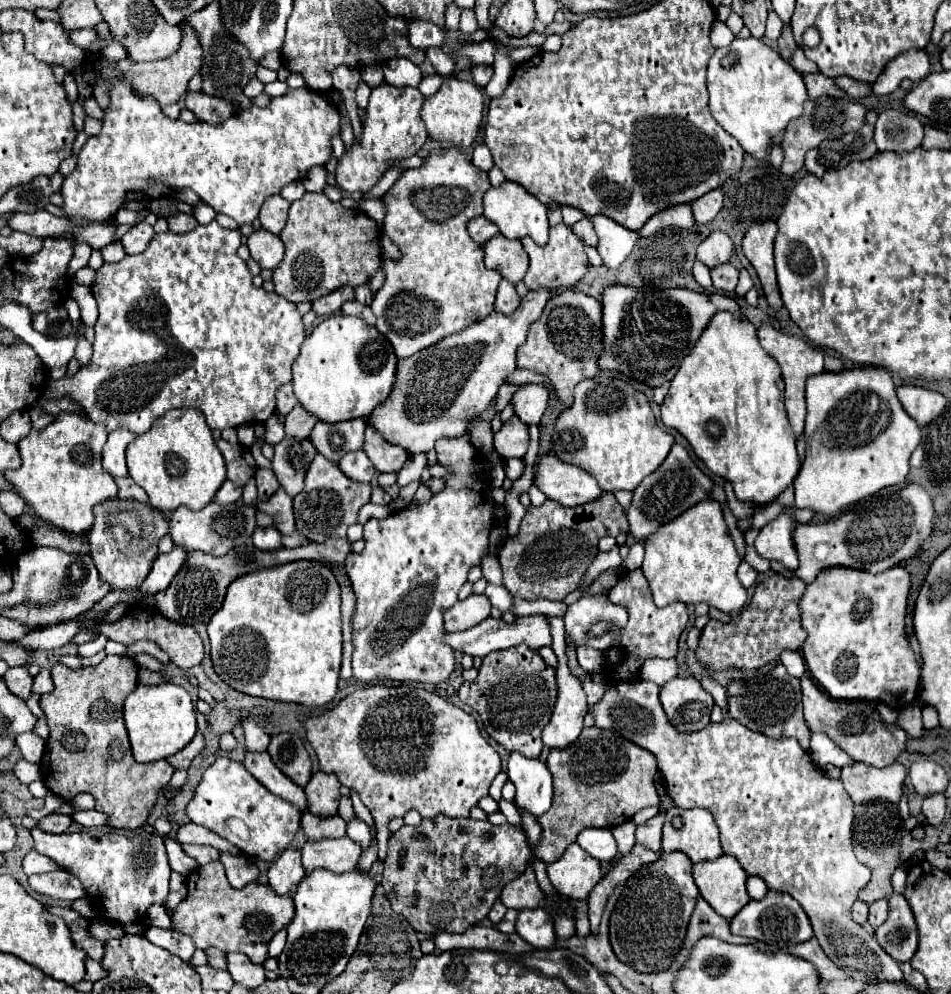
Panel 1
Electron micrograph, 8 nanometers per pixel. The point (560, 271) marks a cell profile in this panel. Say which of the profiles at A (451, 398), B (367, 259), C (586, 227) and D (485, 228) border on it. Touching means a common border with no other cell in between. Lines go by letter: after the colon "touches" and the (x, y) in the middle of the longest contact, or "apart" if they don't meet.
A: touches (543, 287)
B: apart
C: touches (577, 235)
D: apart

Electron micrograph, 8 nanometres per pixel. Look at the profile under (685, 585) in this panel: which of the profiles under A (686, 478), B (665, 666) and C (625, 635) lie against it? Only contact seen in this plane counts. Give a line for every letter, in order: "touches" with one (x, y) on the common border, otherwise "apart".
A: touches (676, 517)
B: apart
C: touches (652, 598)

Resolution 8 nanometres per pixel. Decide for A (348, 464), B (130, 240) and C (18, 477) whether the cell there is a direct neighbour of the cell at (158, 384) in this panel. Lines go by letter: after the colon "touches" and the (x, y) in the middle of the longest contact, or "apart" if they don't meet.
A: apart
B: touches (143, 249)
C: touches (98, 422)

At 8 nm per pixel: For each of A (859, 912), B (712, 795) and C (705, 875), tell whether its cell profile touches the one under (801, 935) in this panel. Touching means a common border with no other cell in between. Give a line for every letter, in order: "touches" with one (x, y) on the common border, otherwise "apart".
A: apart
B: touches (798, 905)
C: touches (741, 909)

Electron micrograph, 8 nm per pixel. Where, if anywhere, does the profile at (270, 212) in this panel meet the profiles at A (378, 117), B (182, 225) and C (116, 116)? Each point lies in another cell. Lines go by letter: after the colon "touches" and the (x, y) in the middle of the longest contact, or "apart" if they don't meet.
A: apart
B: apart
C: touches (264, 202)

